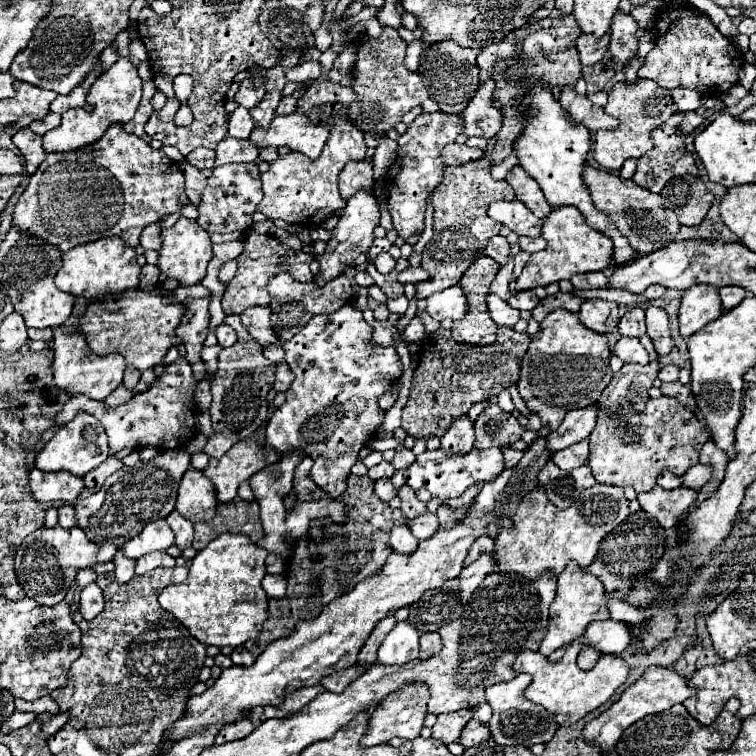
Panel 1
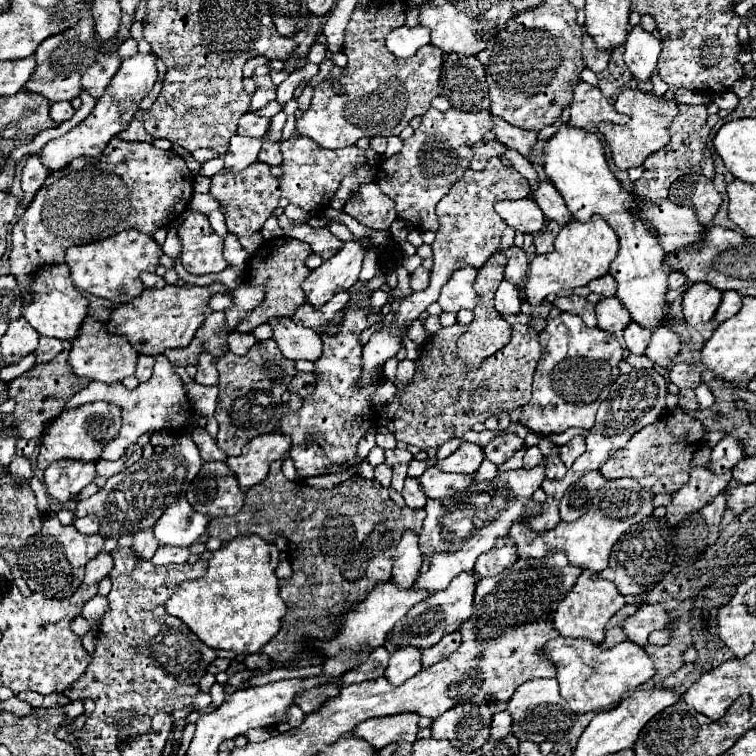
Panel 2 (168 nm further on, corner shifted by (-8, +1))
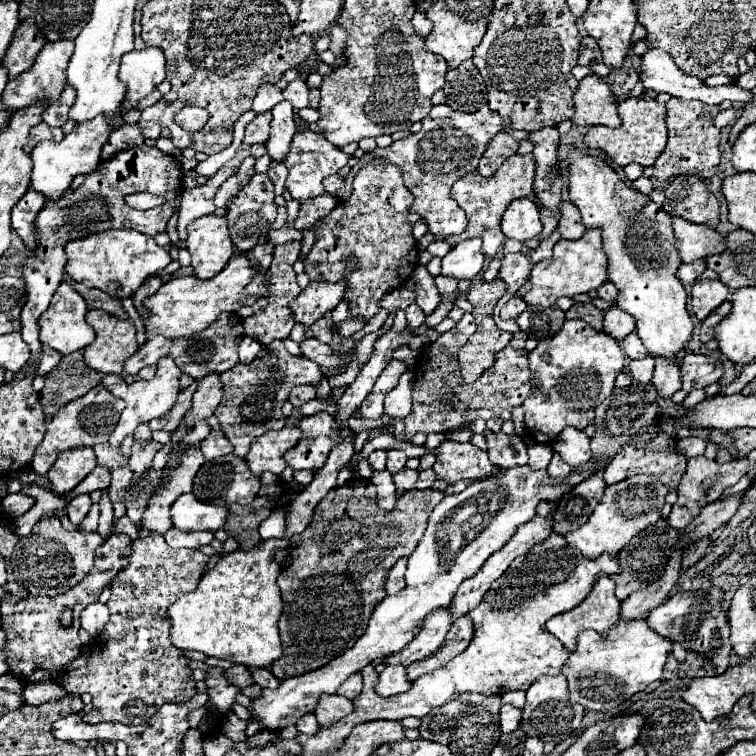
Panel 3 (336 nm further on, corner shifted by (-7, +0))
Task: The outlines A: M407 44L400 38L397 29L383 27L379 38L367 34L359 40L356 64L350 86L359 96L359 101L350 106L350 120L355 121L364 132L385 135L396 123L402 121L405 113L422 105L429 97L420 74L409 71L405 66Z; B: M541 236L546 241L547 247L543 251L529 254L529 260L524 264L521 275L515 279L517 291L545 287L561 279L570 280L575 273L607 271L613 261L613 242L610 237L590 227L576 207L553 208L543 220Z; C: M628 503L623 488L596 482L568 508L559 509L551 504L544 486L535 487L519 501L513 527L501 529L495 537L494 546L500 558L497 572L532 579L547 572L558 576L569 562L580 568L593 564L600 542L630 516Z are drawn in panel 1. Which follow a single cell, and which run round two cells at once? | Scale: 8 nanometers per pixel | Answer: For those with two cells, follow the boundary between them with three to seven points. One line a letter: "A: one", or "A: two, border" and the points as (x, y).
A: one
B: one
C: one

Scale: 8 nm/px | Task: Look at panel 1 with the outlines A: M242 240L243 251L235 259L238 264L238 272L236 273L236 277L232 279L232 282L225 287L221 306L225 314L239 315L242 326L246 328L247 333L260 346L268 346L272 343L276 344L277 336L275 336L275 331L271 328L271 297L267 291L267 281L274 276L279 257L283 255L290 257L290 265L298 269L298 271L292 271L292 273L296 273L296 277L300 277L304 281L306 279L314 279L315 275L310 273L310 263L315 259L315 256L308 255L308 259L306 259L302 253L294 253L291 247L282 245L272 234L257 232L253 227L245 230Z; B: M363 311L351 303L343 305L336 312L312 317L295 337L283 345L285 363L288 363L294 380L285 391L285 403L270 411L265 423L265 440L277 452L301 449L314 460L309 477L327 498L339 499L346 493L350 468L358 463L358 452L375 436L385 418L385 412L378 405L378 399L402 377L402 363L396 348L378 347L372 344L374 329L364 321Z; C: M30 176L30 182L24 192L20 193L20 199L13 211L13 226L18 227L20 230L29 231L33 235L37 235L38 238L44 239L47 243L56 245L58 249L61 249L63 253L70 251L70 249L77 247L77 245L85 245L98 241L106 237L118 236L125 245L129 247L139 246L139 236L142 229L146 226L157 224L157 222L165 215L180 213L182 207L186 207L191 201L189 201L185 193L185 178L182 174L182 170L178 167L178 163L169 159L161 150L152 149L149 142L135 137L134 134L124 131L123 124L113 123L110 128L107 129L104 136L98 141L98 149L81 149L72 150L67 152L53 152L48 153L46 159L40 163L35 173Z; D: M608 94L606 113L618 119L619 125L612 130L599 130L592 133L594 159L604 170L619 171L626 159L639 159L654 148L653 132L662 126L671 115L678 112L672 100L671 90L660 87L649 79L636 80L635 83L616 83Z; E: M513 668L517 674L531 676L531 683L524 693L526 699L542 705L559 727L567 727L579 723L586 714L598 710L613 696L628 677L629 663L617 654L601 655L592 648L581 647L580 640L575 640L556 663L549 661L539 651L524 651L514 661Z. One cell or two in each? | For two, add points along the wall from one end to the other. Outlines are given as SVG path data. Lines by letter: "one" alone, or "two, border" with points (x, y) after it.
A: two, border (269, 306), (266, 304), (246, 307), (238, 314)
B: one
C: one
D: one
E: two, border (580, 646), (575, 658), (575, 663), (579, 668), (584, 670), (591, 668), (601, 655)

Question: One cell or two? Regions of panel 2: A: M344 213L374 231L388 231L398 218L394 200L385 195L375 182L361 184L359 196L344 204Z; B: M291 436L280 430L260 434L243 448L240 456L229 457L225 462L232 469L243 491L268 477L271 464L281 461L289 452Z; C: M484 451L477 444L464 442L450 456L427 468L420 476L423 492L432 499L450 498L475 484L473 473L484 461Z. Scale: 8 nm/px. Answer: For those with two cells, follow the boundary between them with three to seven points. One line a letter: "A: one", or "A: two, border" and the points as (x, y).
A: one
B: one
C: two, border (435, 466), (447, 472), (472, 475)

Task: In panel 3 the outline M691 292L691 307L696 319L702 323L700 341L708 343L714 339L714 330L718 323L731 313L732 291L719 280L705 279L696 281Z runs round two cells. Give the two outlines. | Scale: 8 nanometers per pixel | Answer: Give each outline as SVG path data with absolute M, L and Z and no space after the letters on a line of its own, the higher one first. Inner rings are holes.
M719 280L696 281L690 295L690 304L694 315L701 323L721 303L730 300L732 291Z
M731 300L724 301L717 307L717 309L714 309L714 311L709 314L705 318L705 320L702 321L701 330L700 330L700 341L704 341L704 343L708 343L709 341L714 339L714 330L715 327L724 319L724 317L727 317L729 313L731 313L731 309L733 308L733 305L731 303Z

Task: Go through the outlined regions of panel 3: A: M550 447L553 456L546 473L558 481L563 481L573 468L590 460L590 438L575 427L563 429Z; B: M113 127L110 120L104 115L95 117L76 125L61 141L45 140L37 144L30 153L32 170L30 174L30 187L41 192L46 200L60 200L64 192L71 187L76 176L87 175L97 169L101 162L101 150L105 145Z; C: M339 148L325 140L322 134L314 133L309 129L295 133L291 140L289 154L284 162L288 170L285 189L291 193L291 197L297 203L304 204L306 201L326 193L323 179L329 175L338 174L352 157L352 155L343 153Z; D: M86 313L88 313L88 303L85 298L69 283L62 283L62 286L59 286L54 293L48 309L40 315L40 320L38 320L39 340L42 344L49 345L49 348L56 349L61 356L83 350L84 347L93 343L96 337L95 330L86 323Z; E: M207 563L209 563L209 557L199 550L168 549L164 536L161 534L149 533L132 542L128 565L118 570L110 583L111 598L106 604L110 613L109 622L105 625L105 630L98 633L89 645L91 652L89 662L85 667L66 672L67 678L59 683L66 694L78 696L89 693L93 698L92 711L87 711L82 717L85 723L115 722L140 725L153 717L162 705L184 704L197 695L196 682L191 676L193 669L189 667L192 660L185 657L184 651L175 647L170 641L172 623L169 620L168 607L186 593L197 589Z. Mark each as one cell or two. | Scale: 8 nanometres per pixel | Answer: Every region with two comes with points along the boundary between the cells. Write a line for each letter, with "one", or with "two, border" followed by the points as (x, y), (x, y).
A: two, border (553, 450), (562, 460), (572, 468)
B: one
C: one
D: one
E: one

